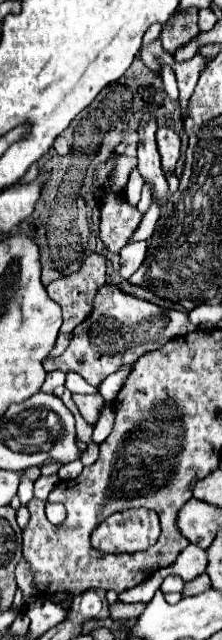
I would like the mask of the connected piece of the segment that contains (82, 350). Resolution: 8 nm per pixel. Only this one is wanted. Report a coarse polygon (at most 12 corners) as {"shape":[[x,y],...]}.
{"shape":[[106,283],[46,371],[100,385],[196,327]]}

